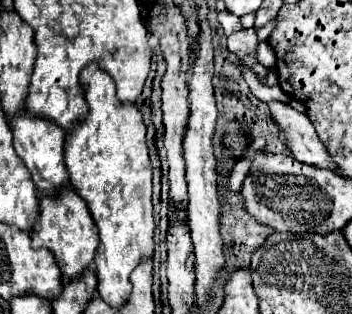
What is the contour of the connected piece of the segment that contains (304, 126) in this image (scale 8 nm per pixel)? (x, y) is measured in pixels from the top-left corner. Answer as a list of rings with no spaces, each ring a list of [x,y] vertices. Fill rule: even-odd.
[[[270,101],[268,107],[272,119],[282,127],[294,159],[336,171],[336,165],[330,161],[324,145],[314,131],[314,125],[306,115],[300,115],[290,103],[284,101]]]

